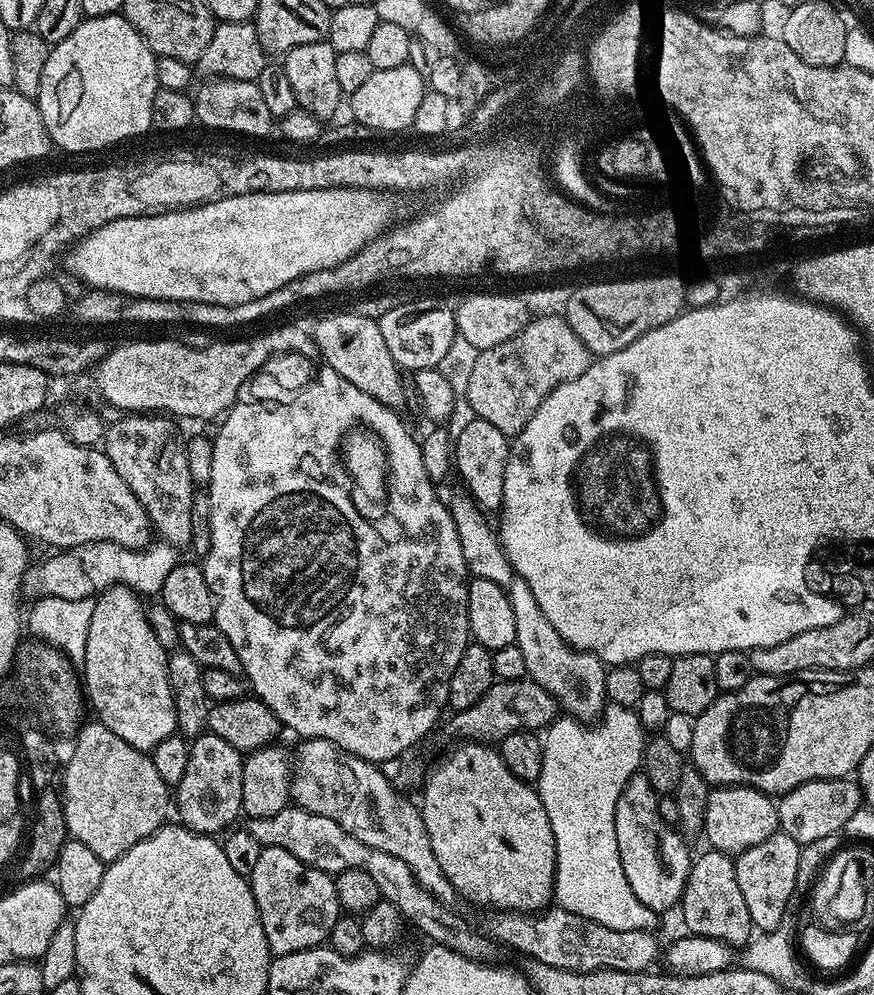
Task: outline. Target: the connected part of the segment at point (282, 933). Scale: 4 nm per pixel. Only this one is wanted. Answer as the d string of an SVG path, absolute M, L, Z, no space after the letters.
M262 847L254 874L247 878L273 957L321 947L334 930L334 922L342 915L335 879L314 866L306 866L306 862L294 858L290 850Z

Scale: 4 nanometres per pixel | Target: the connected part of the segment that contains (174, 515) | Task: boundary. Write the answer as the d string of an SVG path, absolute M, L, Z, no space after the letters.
M124 414L119 418L104 429L103 452L114 462L114 470L122 474L122 482L142 502L159 539L177 550L187 549L192 542L190 510L194 483L187 466L185 441L180 440L167 415Z

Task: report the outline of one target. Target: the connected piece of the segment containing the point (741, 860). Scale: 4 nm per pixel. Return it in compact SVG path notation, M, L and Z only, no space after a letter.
M777 830L766 842L750 846L741 856L735 857L738 886L746 897L753 925L761 933L772 932L789 915L788 903L797 895L798 858L802 845L789 834Z

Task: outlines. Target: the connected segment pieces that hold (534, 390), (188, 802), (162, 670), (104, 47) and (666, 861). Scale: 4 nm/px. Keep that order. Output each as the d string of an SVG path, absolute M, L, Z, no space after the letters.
M537 315L529 319L526 327L514 338L498 342L498 346L479 349L476 361L468 372L468 404L479 419L498 426L502 434L515 438L524 429L526 422L542 406L544 399L558 387L588 369L588 348L570 330L563 315Z
M211 734L195 737L188 750L186 774L174 788L174 808L180 811L179 823L192 832L205 834L220 834L231 829L242 816L243 769L244 756L230 746L230 742L222 742L222 738Z
M115 584L95 597L94 618L90 618L90 634L86 638L86 654L82 661L82 686L86 700L96 711L95 719L105 724L122 742L130 742L140 752L151 753L166 738L177 731L176 711L172 687L168 677L169 653L164 651L162 642L154 634L148 621L146 604L134 590L124 584Z
M122 14L115 16L89 16L81 20L74 30L74 34L67 36L61 44L55 45L49 51L46 70L42 70L42 86L40 87L38 103L42 114L42 122L48 131L49 141L58 146L79 149L82 153L96 154L98 150L100 152L119 145L121 142L127 142L145 135L152 128L152 103L154 102L154 94L158 90L156 57L156 53L148 48L148 43L138 34L138 30L134 30L134 26Z
M644 774L630 777L614 810L614 834L618 834L618 854L622 858L622 870L630 882L630 890L634 890L638 902L664 914L667 908L675 909L684 896L694 856L688 853L685 837L662 820L660 799Z

